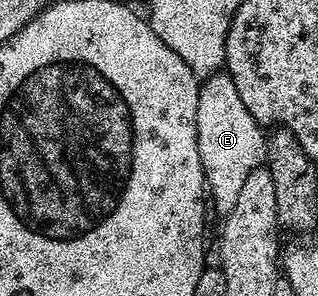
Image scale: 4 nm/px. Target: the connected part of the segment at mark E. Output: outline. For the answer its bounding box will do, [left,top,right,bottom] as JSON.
[197,72,266,216]

